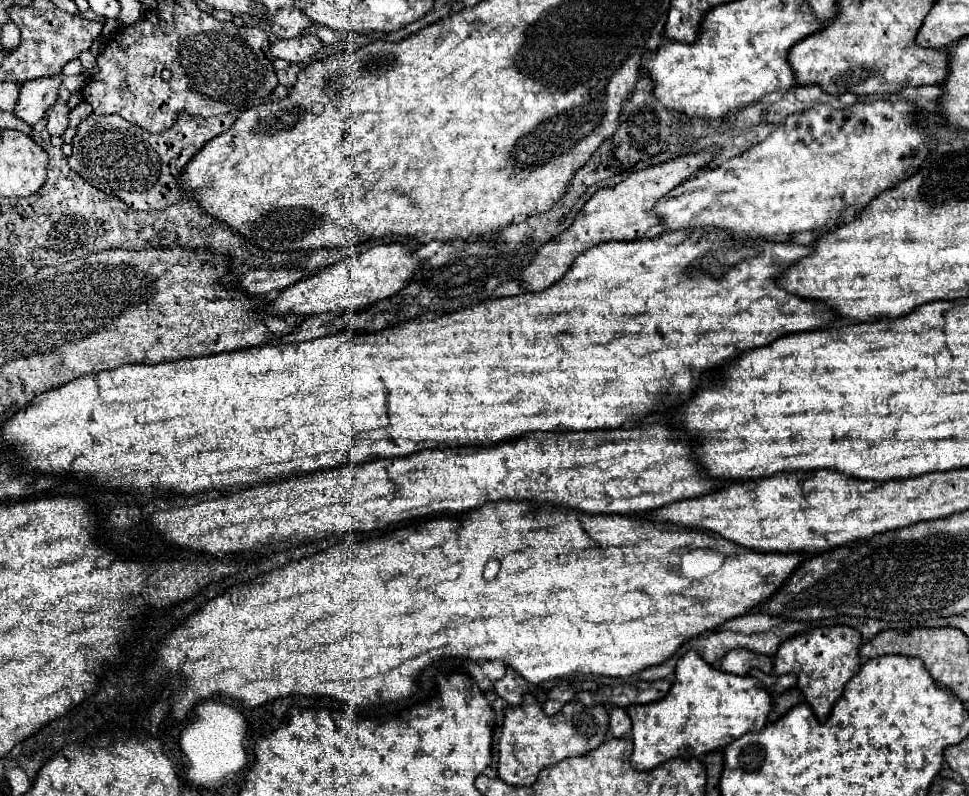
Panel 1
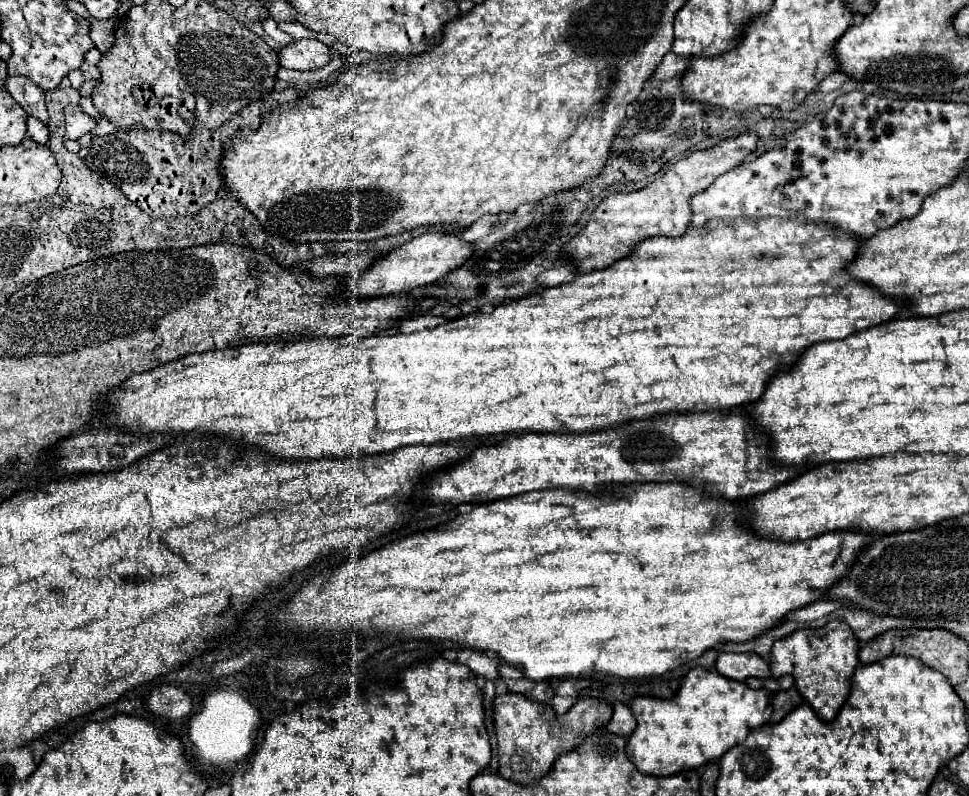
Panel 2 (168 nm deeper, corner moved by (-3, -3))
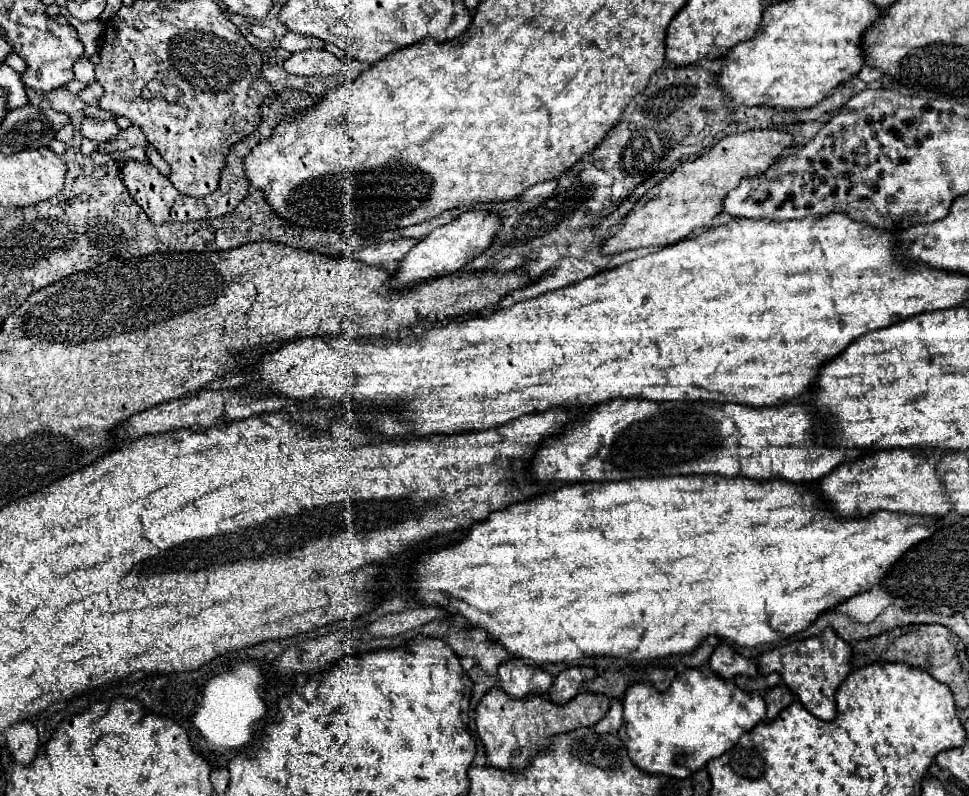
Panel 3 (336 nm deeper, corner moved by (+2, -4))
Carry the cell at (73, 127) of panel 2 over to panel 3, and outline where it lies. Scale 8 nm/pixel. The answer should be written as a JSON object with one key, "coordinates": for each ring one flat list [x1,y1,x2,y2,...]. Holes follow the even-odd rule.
{"coordinates":[[82,118,80,122,80,130,78,130,84,138,90,138,90,140,96,140,96,142,102,142,102,140,110,140,114,138,120,128,116,126,116,122,112,120,100,120,100,118]]}

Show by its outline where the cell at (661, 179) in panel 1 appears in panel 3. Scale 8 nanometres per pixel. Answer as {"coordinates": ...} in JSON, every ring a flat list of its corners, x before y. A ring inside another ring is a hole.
{"coordinates":[[748,130,722,138,706,154,692,162,682,162,662,182,650,188,650,194,636,200,634,208,622,218,622,228,602,242,602,254,620,254,638,248,658,250,684,240,698,228,708,228,712,218,722,212,722,198,736,188,744,176,760,174,772,166,772,160,790,146,792,136,780,130]]}

